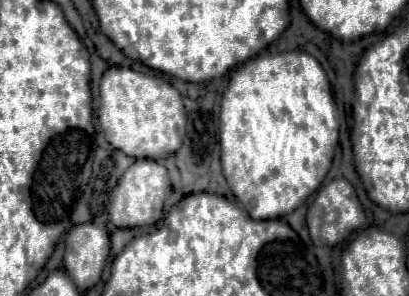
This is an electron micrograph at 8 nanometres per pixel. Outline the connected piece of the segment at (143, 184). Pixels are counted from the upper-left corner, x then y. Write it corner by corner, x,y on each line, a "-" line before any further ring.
137,159
119,179
113,189
113,199
109,205
109,217
115,227
145,227
155,225
163,215
163,197
169,189
169,175
163,165
153,159

